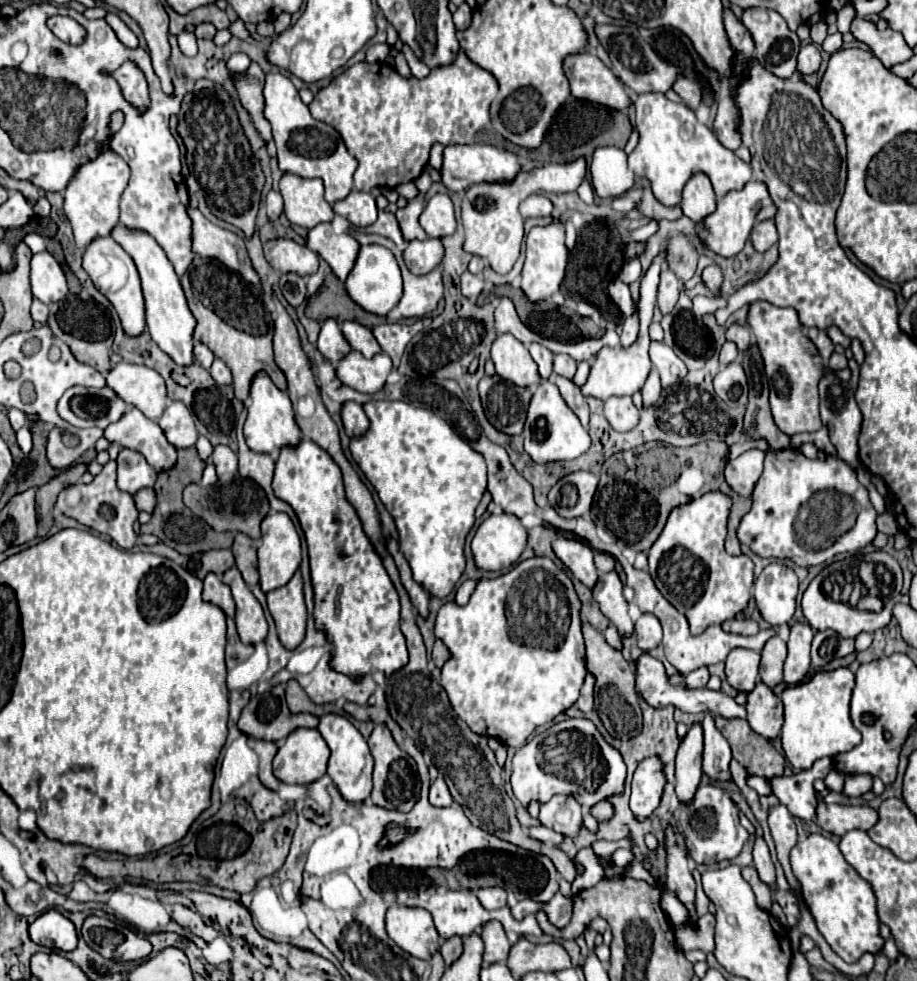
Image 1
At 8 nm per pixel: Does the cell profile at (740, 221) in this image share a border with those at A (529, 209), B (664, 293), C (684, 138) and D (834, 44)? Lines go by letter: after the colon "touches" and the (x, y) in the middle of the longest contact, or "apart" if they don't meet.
A: apart
B: apart
C: touches (735, 189)
D: apart

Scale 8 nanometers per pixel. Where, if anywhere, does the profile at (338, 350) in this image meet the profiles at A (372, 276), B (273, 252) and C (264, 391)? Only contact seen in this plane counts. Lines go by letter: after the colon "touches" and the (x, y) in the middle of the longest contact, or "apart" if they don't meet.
A: apart
B: apart
C: apart

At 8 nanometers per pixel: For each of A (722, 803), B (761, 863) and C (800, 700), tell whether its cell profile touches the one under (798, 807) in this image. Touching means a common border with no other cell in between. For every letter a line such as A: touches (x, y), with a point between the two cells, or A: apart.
A: apart
B: apart
C: touches (813, 763)

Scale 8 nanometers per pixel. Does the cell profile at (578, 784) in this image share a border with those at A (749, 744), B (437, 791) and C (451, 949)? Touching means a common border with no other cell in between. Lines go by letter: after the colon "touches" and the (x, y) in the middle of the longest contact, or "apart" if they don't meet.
A: apart
B: apart
C: apart

